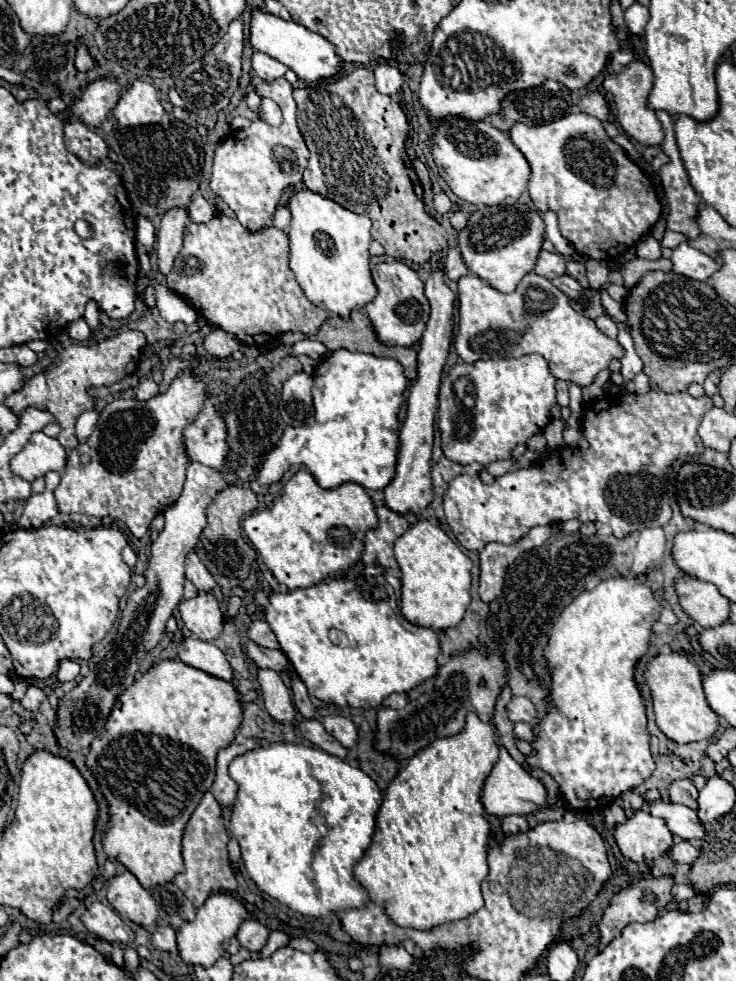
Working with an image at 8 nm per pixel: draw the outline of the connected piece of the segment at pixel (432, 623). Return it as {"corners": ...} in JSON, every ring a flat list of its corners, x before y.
{"corners":[[423,520,395,542,395,558,401,570,401,614,411,624,435,632,457,626,471,602,471,560,459,546,439,526]]}

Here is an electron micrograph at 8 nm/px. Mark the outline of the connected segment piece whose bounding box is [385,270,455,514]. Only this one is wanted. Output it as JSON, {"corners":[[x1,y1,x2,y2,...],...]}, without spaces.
{"corners":[[435,270,425,280,425,296,431,304,431,316,421,338,417,352,417,380,409,388,407,398,407,420,399,432,399,456,395,478,385,488,385,504,399,514,419,514,433,498,431,488,431,446,433,446,433,424,437,412,437,392,441,372,447,360,451,334,453,334,453,302,455,294,445,286,443,272]]}

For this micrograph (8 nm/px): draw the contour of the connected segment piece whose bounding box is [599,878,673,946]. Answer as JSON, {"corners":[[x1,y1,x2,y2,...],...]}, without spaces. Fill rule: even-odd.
{"corners":[[641,878,637,884,623,888,619,894,613,896,611,904,607,906,603,920,599,922,601,930,601,946,607,946,611,940,619,938,619,932,631,924,631,922,651,922,657,918,657,914,673,900,671,898,671,878]]}

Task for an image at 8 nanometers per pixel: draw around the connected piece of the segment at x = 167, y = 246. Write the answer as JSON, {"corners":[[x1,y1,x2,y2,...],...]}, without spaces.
{"corners":[[189,206,183,208,171,208,157,230,157,270,163,274,169,274,175,256,179,254,183,246,183,232,189,222]]}

